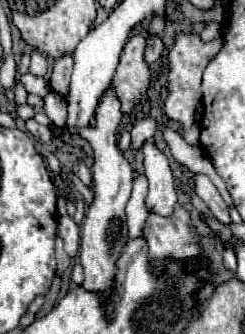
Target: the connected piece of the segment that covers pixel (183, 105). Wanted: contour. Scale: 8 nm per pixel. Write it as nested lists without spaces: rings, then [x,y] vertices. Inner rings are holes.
[[[195,33],[175,35],[175,41],[173,41],[173,45],[167,53],[167,59],[169,59],[169,63],[167,63],[167,93],[169,95],[163,103],[163,111],[165,111],[167,119],[181,123],[183,131],[187,131],[193,125],[193,113],[201,105],[201,75],[203,75],[203,69],[221,51],[221,47],[223,47],[221,37],[205,43]]]

